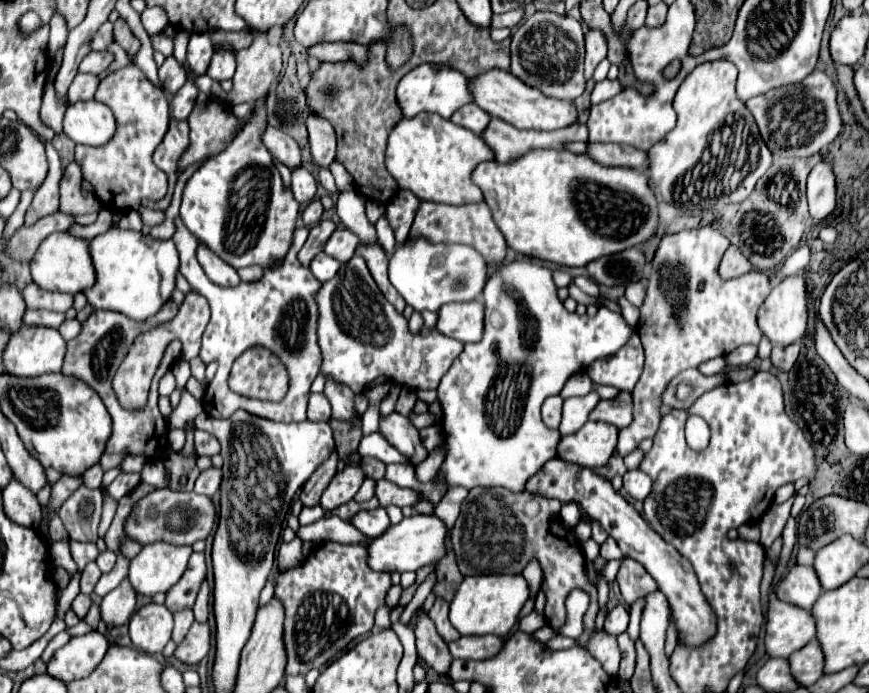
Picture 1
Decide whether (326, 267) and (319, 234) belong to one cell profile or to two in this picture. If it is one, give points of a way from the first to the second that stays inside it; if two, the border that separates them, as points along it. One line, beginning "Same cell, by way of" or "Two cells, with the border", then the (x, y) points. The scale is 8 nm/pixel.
Two cells, with the border (309, 268), (311, 262), (315, 259), (315, 256), (318, 256), (321, 252), (324, 251)

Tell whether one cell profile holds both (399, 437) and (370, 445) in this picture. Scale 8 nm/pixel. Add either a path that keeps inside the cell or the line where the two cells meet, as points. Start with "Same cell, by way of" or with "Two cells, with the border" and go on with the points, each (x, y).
Two cells, with the border (379, 431), (397, 450), (399, 450), (399, 452), (403, 453), (403, 456), (406, 456), (410, 460), (410, 465)

